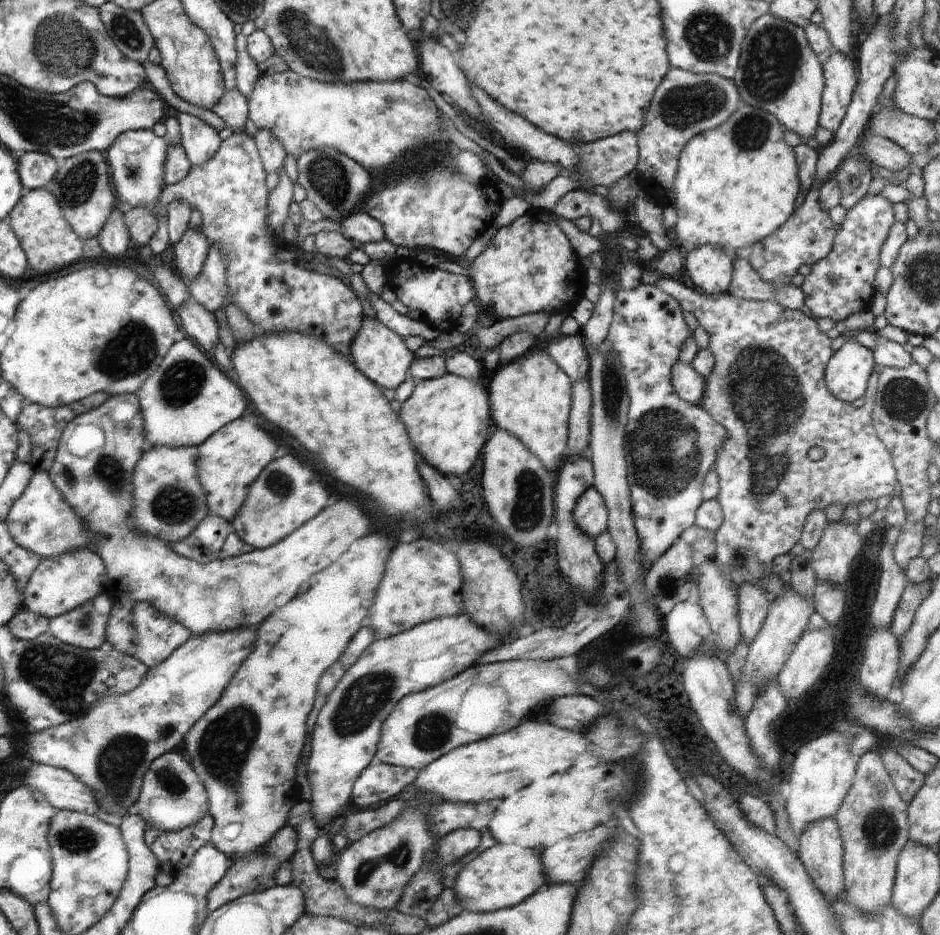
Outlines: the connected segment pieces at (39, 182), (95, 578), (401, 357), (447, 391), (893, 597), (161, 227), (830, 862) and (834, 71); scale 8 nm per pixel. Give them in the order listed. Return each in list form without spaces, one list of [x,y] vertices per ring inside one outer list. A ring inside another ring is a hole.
[[[24,152],[18,160],[21,182],[27,190],[45,188],[56,176],[56,160],[49,153]]]
[[[76,548],[56,558],[41,559],[23,588],[25,609],[47,619],[70,612],[102,593],[106,574],[100,555],[90,548]]]
[[[365,316],[362,322],[364,322],[362,328],[358,328],[354,334],[354,340],[350,344],[351,358],[356,364],[356,368],[380,389],[395,390],[408,377],[408,368],[415,360],[415,354],[404,342],[404,337],[392,332],[390,328],[386,328],[380,320]]]
[[[448,372],[440,378],[417,382],[411,396],[402,403],[398,416],[408,430],[418,457],[426,459],[449,479],[462,476],[472,468],[480,450],[496,429],[488,390],[481,379],[472,382]]]
[[[886,541],[880,550],[881,577],[870,608],[872,627],[882,630],[891,626],[908,578],[894,560],[894,546]]]
[[[150,130],[125,131],[106,152],[109,156],[110,174],[113,176],[114,188],[117,189],[118,200],[124,208],[138,207],[154,210],[157,218],[156,234],[147,242],[153,254],[164,252],[170,245],[167,229],[166,207],[158,204],[160,192],[165,186],[164,162],[168,152],[169,140],[166,137],[158,137]]]
[[[820,818],[810,822],[804,832],[799,836],[800,848],[797,857],[802,862],[810,880],[818,886],[824,898],[830,903],[834,902],[840,894],[845,892],[843,880],[843,842],[840,828],[835,818]]]
[[[835,51],[823,61],[825,78],[819,125],[833,133],[840,126],[857,86],[857,66],[852,55]]]

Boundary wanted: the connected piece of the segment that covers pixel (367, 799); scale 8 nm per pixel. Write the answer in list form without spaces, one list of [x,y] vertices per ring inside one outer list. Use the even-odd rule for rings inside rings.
[[[372,762],[354,783],[351,800],[360,808],[373,808],[412,788],[418,771],[398,765]]]

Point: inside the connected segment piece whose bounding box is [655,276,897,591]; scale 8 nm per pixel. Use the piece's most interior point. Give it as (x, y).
(767, 388)

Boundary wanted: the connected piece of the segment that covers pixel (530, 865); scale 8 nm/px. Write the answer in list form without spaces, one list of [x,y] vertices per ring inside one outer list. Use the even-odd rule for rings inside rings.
[[[518,844],[491,846],[475,854],[474,860],[467,860],[454,884],[456,900],[468,912],[494,912],[520,904],[547,884],[541,852],[522,848]]]

